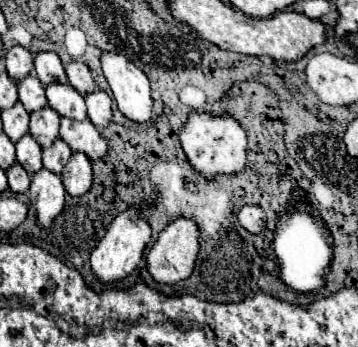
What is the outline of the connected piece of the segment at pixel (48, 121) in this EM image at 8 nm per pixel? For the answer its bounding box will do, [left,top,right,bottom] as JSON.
[30,107,60,147]

